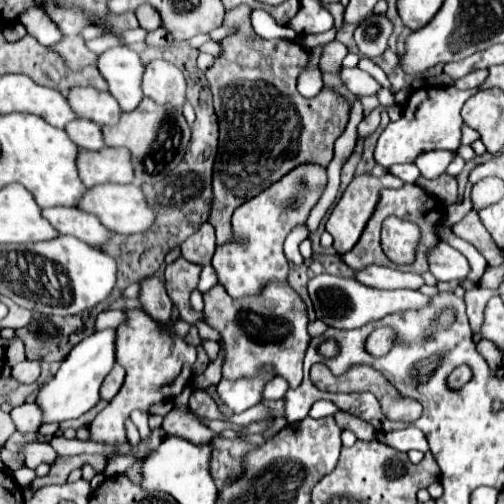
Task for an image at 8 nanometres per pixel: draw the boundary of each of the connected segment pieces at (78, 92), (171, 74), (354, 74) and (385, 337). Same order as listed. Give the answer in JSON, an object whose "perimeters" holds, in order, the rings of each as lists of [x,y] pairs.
{"perimeters":[[[[84,86],[70,88],[66,100],[72,112],[76,112],[76,116],[88,118],[98,126],[116,124],[122,114],[118,102],[110,96],[110,92],[98,92],[96,88],[84,88]]],[[[152,60],[144,66],[142,92],[158,104],[180,108],[186,98],[184,74],[166,60]]],[[[342,68],[340,74],[342,74],[342,80],[352,94],[368,96],[368,94],[378,94],[382,88],[368,72],[364,72],[360,68]]],[[[376,328],[370,334],[370,354],[372,356],[384,356],[392,350],[396,340],[396,332],[392,328]]]]}

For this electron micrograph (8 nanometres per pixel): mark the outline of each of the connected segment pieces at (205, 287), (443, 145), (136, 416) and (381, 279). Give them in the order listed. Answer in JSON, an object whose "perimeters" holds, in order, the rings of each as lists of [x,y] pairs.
{"perimeters":[[[[204,266],[204,272],[200,274],[200,282],[198,282],[198,290],[200,292],[208,292],[212,286],[216,286],[218,278],[216,278],[216,270],[212,266]]],[[[424,86],[416,90],[410,100],[406,102],[404,110],[410,110],[408,114],[402,114],[398,122],[390,122],[386,130],[382,132],[382,138],[376,146],[376,162],[384,168],[392,164],[404,164],[414,162],[414,158],[428,150],[458,150],[460,148],[460,128],[464,126],[460,110],[464,102],[474,94],[474,90],[458,90],[454,86]]],[[[134,410],[132,412],[132,422],[136,424],[141,438],[146,438],[150,434],[150,427],[148,425],[148,414],[142,410]]],[[[374,264],[356,272],[354,278],[360,280],[360,284],[368,284],[370,288],[380,288],[380,290],[396,290],[396,288],[418,290],[424,284],[420,274],[400,272],[386,266],[374,266]]]]}

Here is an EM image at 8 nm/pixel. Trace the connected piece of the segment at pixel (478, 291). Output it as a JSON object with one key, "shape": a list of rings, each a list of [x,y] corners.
{"shape":[[[472,288],[466,292],[464,300],[466,300],[466,306],[468,306],[468,320],[470,320],[470,328],[476,332],[480,332],[480,324],[484,320],[484,308],[488,304],[488,300],[492,298],[492,292],[490,290],[484,290],[484,288]]]}

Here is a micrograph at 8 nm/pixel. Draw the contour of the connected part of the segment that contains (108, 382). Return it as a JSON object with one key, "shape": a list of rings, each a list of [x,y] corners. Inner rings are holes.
{"shape":[[[114,364],[112,372],[104,378],[104,384],[102,384],[102,388],[100,388],[100,396],[102,396],[104,400],[112,400],[112,398],[118,394],[122,382],[124,382],[124,368],[118,366],[118,364]]]}

